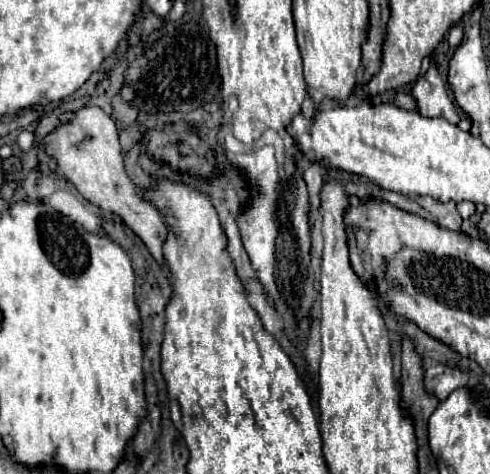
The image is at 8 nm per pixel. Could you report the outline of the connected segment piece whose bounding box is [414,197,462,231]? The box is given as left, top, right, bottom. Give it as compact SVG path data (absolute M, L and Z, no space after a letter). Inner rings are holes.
M414 197L414 201L420 207L424 207L428 213L432 213L440 227L446 227L452 231L458 231L462 227L462 217L458 215L454 201L440 203L440 201L434 201L432 197Z

